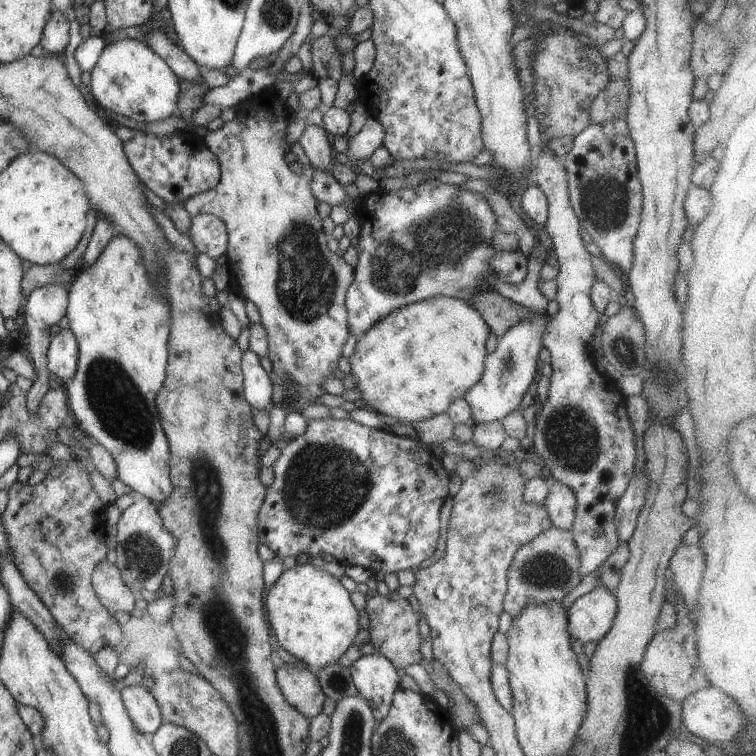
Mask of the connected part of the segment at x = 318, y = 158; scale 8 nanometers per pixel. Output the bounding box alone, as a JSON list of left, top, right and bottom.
[299,122,334,174]

